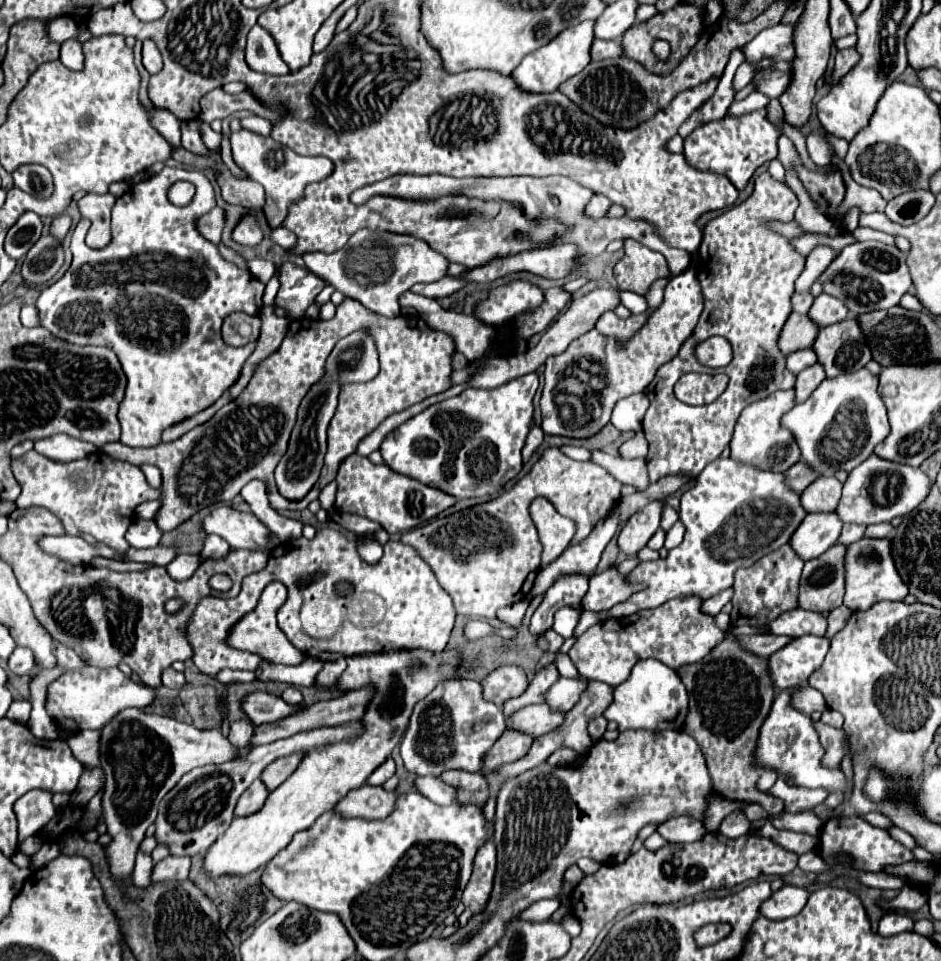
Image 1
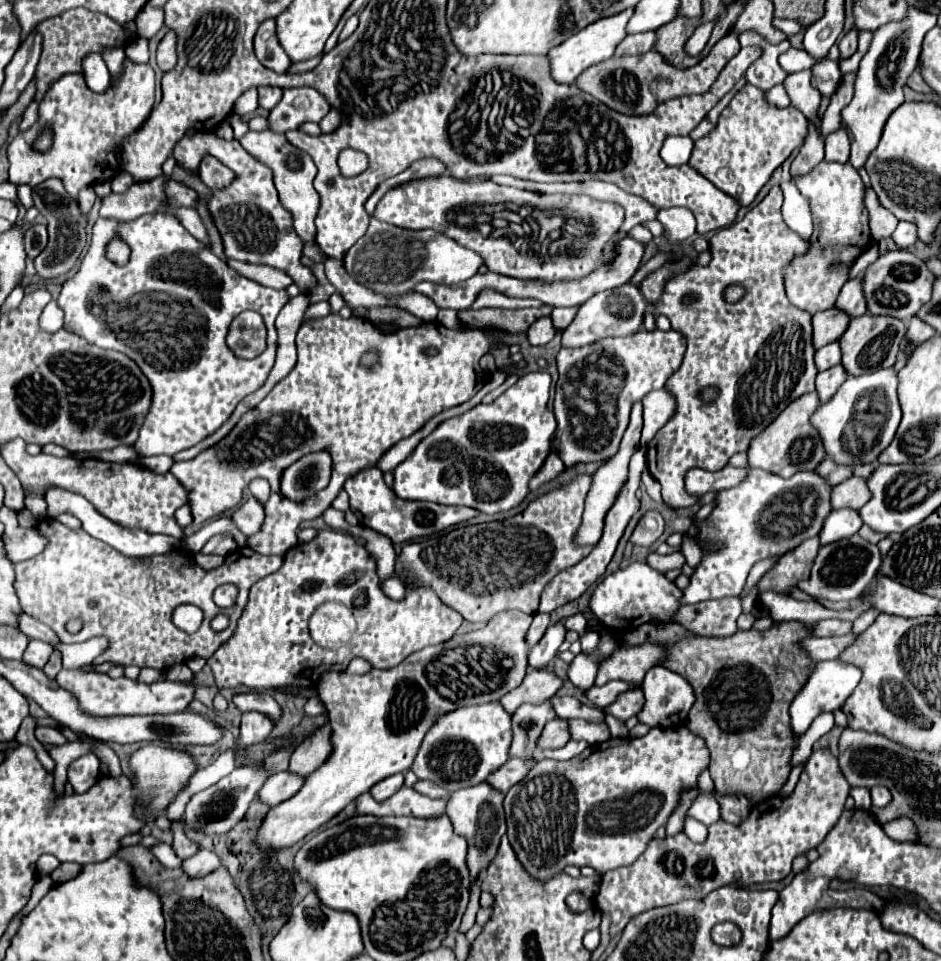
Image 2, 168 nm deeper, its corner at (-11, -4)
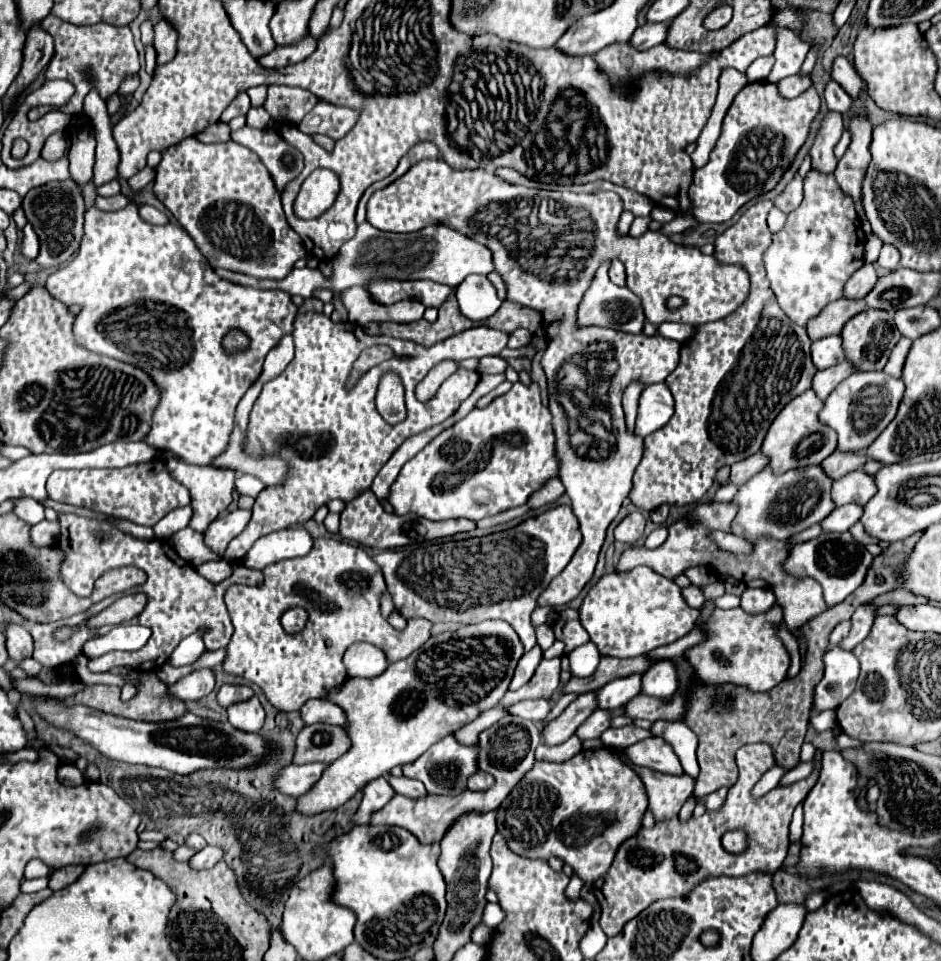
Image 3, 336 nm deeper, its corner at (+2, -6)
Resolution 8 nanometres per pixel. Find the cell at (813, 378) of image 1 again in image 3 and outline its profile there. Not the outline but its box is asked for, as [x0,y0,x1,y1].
[813,361,853,399]

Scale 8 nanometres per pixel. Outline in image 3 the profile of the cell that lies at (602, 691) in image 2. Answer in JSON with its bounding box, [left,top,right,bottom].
[595,675,641,709]

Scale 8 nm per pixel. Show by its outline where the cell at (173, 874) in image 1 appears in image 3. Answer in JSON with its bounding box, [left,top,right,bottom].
[189,847,223,869]

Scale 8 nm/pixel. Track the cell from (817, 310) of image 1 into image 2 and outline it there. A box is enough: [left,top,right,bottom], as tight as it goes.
[836,277,866,317]

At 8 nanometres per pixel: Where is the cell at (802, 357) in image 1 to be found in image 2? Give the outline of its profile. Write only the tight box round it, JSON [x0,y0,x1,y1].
[814,341,842,371]

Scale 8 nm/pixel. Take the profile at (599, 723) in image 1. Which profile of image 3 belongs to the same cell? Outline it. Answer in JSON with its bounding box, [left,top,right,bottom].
[511,699,553,721]

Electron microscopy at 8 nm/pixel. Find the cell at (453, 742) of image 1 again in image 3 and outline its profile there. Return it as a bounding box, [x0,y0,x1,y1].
[403,733,479,795]

